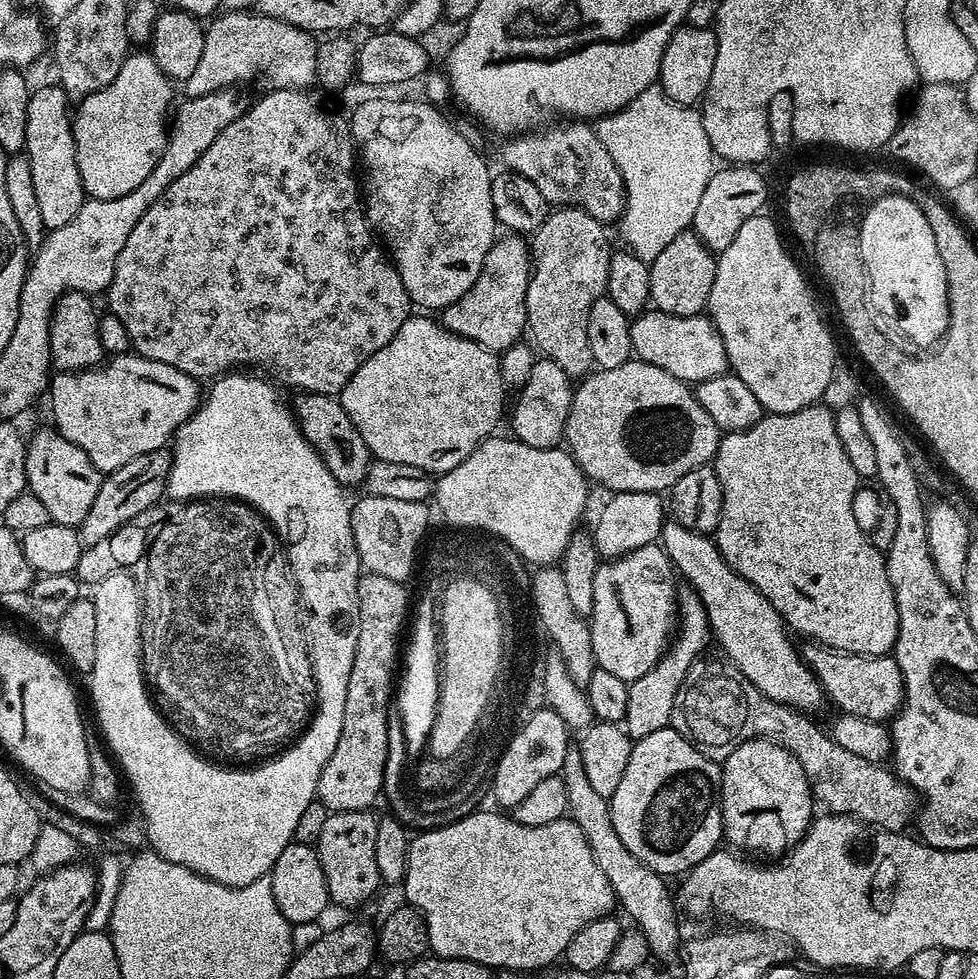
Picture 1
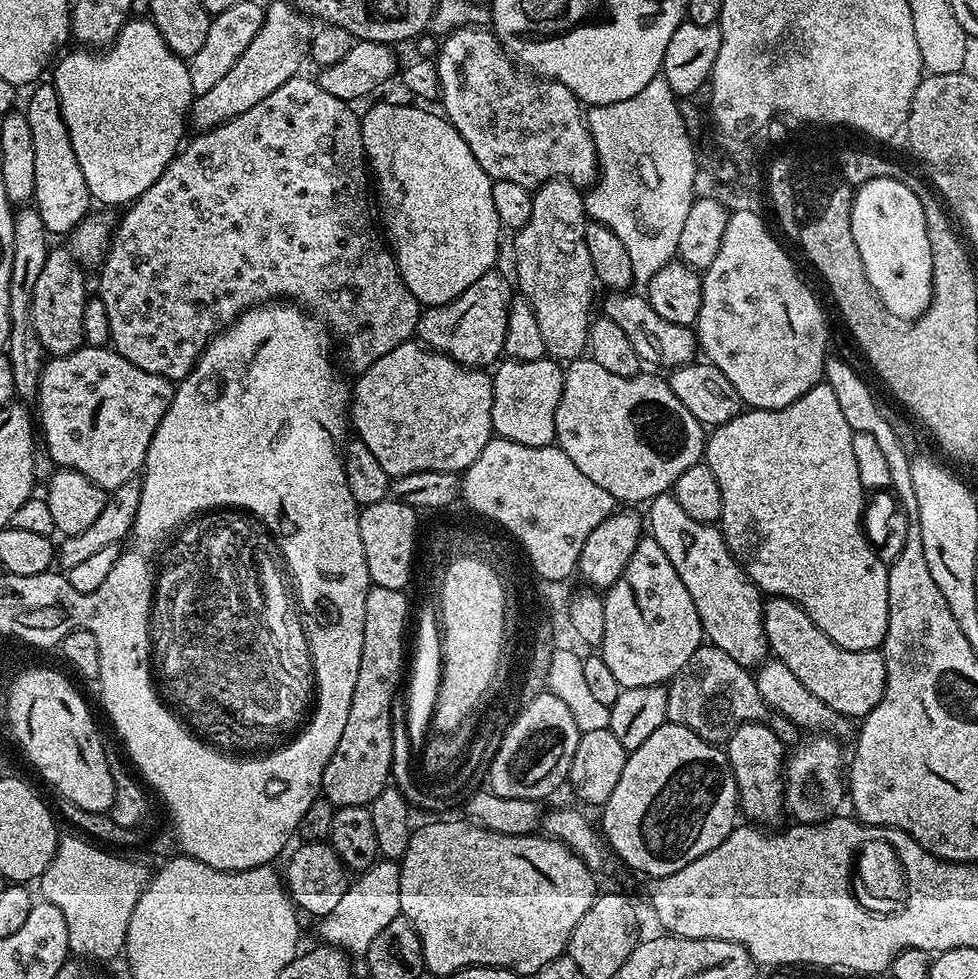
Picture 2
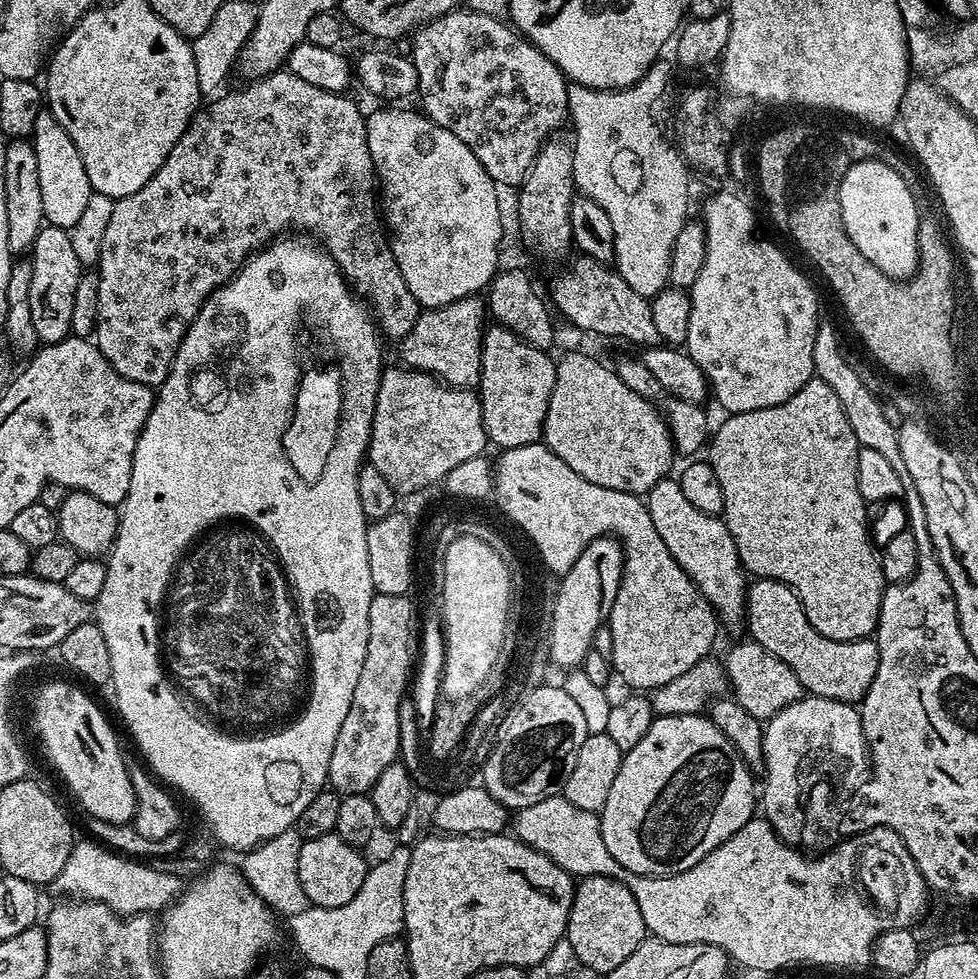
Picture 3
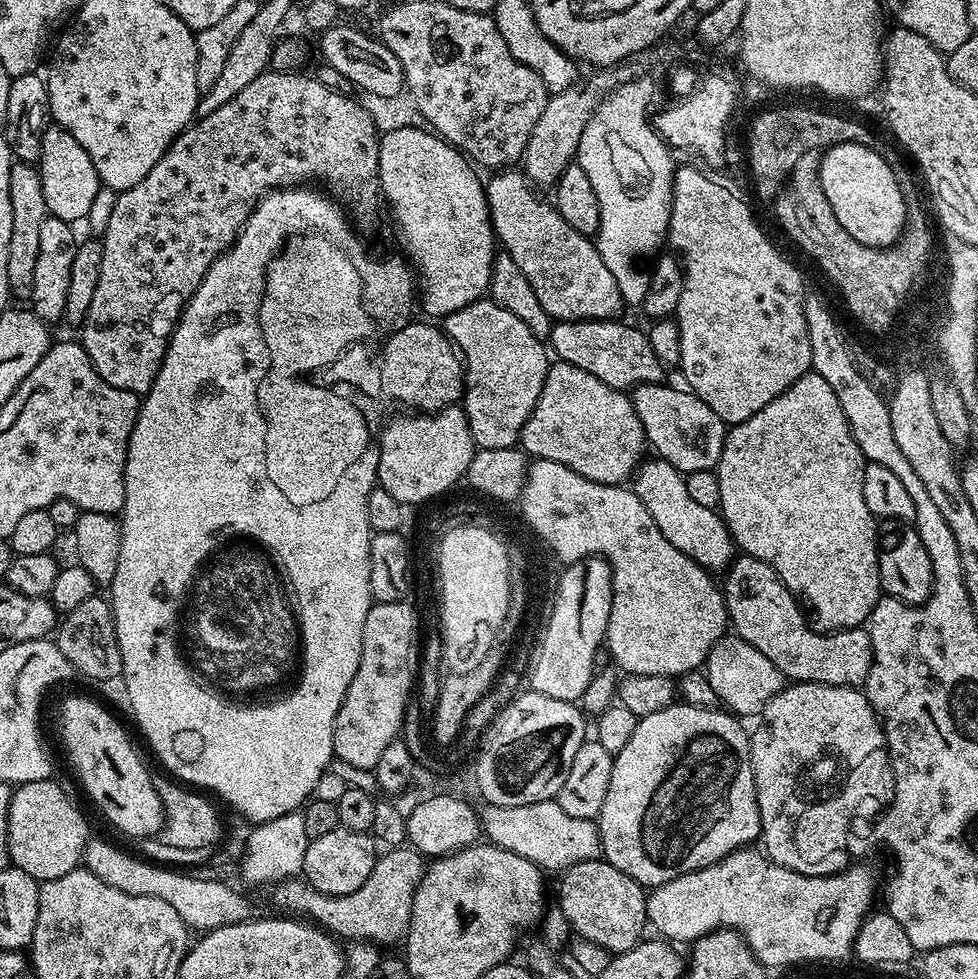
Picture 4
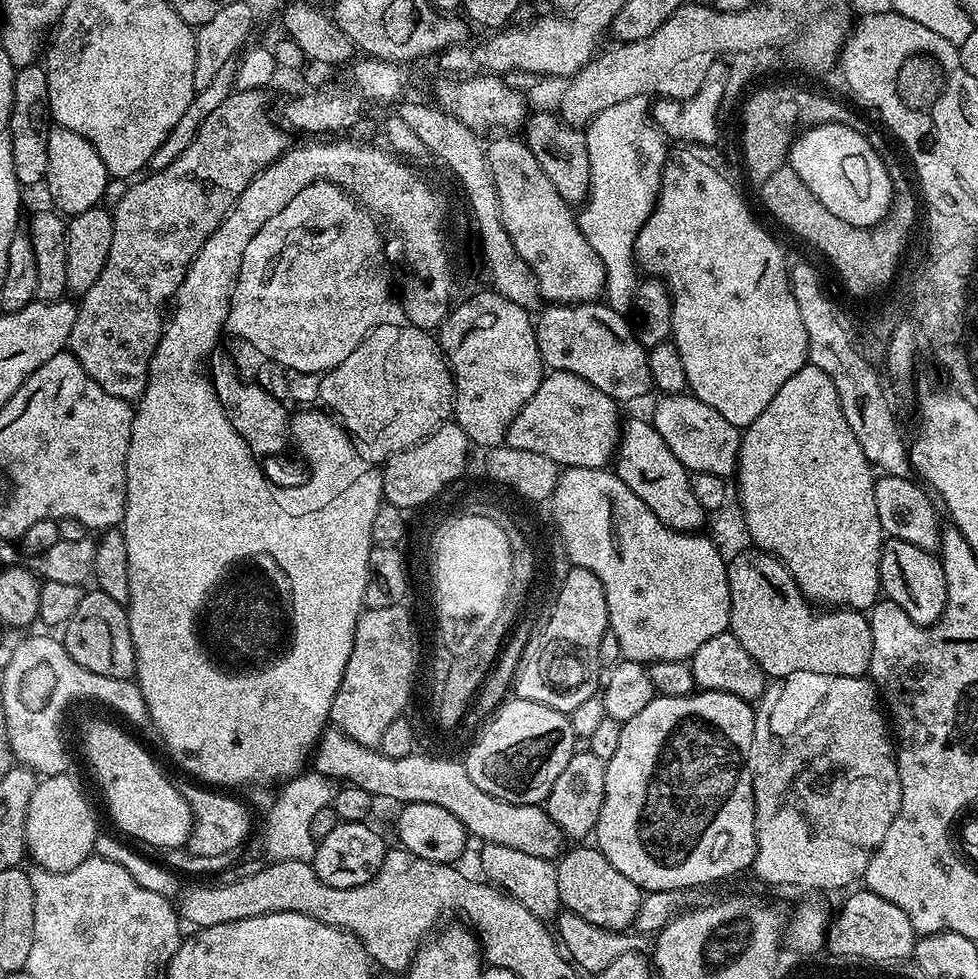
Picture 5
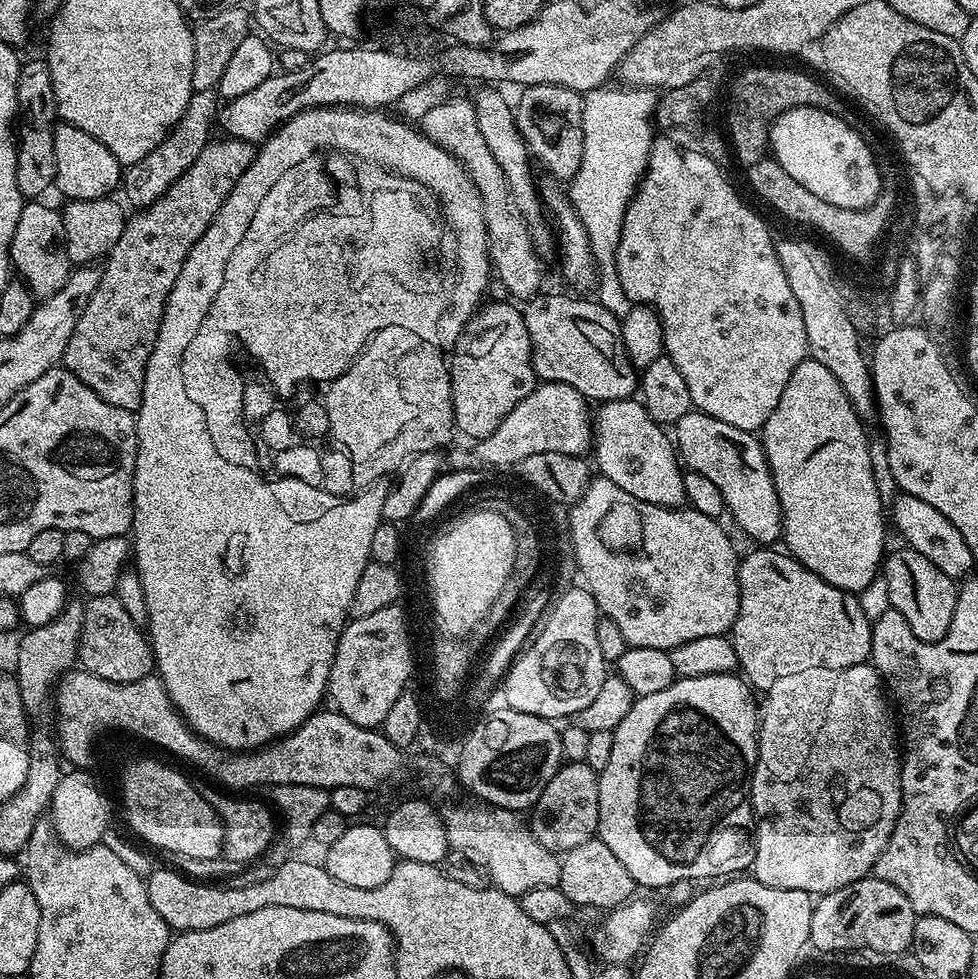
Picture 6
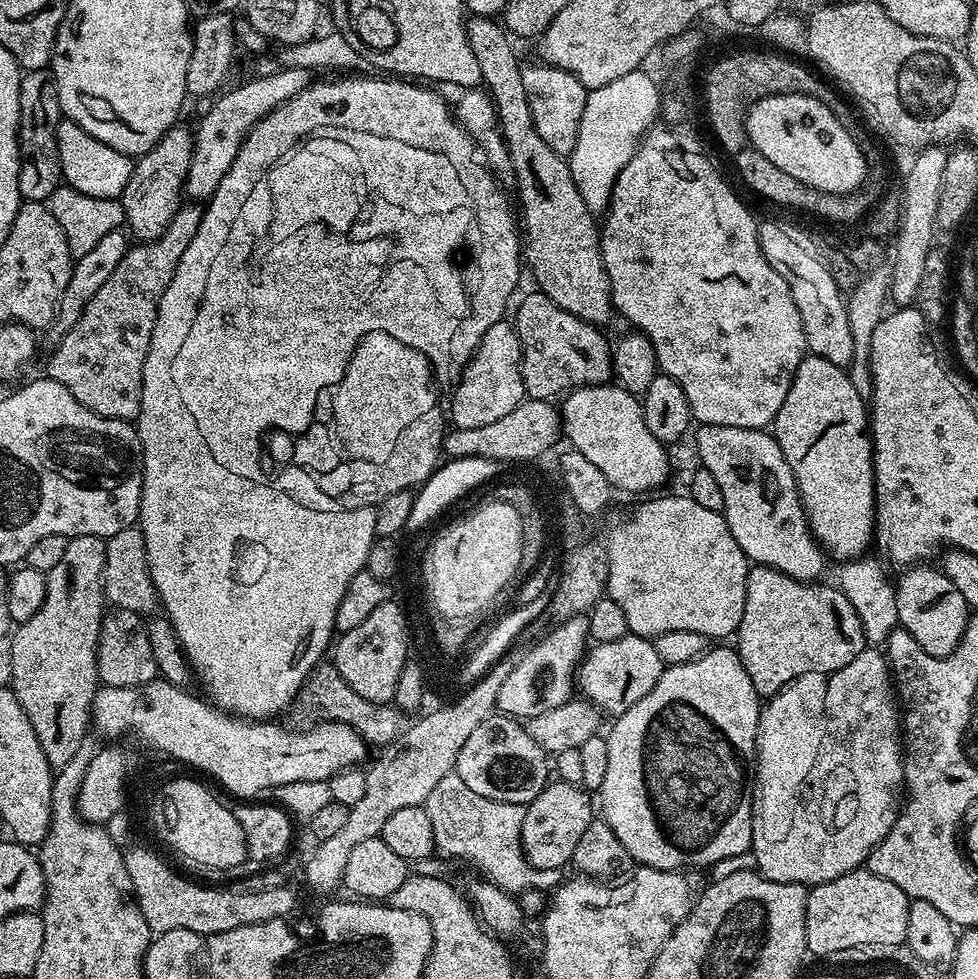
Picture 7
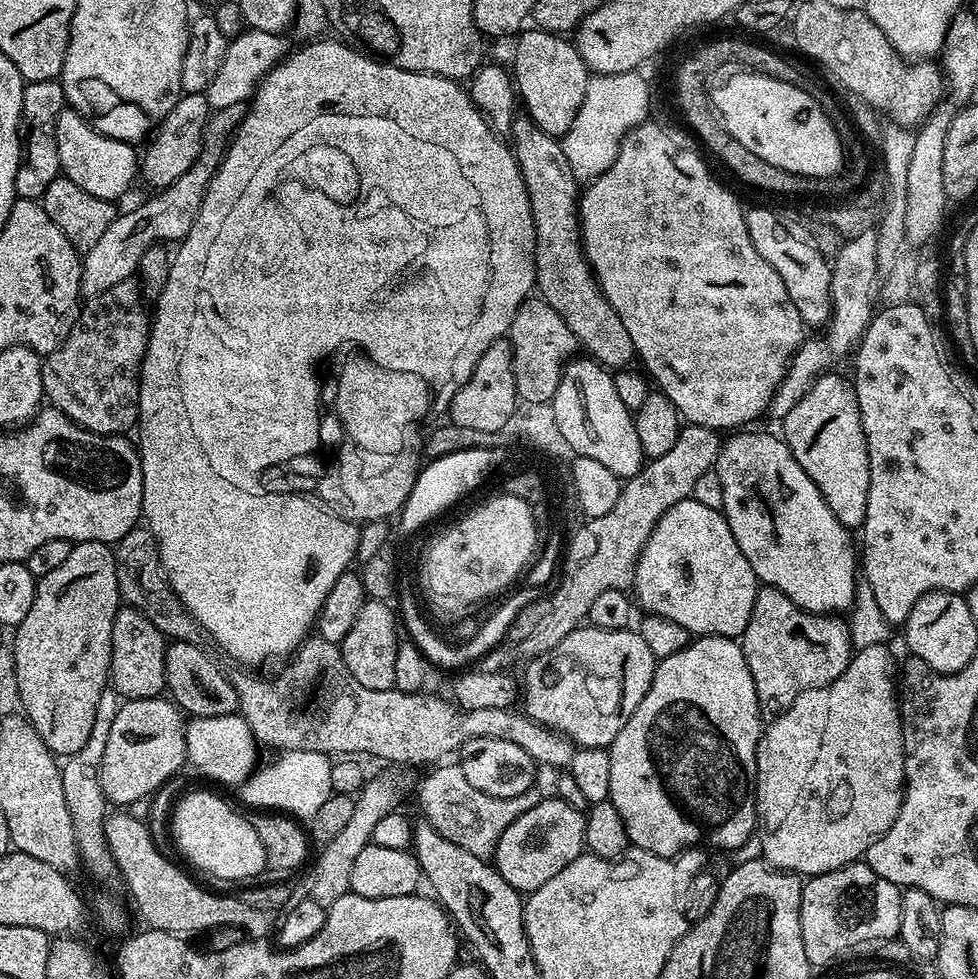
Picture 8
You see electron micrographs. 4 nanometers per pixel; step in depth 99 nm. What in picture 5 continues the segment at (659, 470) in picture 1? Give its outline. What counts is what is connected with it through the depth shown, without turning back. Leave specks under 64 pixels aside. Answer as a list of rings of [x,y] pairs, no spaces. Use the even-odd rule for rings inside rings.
[[[549,371],[538,390],[534,390],[534,398],[510,422],[507,447],[546,454],[546,458],[564,468],[608,468],[613,463],[622,431],[622,419],[616,408],[619,408],[617,401],[602,394],[598,386],[590,386],[586,378]]]

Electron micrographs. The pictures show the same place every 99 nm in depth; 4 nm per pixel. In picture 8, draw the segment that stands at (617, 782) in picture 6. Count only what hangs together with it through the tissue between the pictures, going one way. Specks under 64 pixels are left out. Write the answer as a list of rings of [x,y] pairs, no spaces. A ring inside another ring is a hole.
[[[702,636],[693,639],[682,650],[659,661],[652,685],[646,690],[642,702],[630,714],[626,726],[614,738],[608,748],[610,754],[610,794],[614,810],[622,816],[629,841],[635,847],[659,856],[679,856],[685,850],[695,849],[696,844],[709,844],[712,848],[731,850],[742,846],[757,831],[756,822],[756,751],[762,731],[762,713],[758,694],[754,690],[754,678],[750,678],[750,666],[746,666],[743,647],[731,636]]]

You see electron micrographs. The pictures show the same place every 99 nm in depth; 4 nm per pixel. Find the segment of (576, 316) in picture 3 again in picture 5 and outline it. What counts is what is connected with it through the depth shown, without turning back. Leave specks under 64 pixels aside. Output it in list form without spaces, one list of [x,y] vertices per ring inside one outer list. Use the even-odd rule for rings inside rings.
[[[496,134],[487,141],[488,165],[494,178],[494,190],[498,192],[498,210],[502,214],[502,226],[506,226],[506,234],[510,234],[510,242],[514,242],[514,250],[522,254],[522,262],[534,270],[534,278],[538,278],[541,297],[554,304],[594,304],[605,295],[606,270],[602,266],[602,258],[594,254],[594,246],[586,242],[586,234],[576,221],[577,213],[573,205],[567,204],[558,194],[557,188],[546,178],[542,166],[538,166],[538,158],[530,150],[530,146],[519,135]]]

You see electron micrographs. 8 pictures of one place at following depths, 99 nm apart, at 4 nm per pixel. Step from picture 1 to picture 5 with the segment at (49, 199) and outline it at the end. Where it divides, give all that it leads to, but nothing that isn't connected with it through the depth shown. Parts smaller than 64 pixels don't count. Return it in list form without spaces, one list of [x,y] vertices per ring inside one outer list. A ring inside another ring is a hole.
[[[59,126],[48,130],[48,178],[46,189],[55,207],[65,217],[71,218],[82,214],[82,210],[97,207],[104,199],[104,191],[110,179],[106,170],[106,162],[98,158],[98,150],[82,138],[82,134],[74,134],[74,130],[66,130]]]

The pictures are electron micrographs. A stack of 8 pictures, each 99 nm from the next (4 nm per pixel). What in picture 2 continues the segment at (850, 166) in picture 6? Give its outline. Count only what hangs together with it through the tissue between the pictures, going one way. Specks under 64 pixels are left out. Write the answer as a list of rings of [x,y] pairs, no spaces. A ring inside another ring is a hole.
[[[876,177],[855,189],[852,197],[850,230],[861,254],[869,286],[885,306],[885,310],[904,321],[916,321],[927,310],[932,298],[934,262],[930,254],[930,238],[926,230],[926,214],[918,197],[902,182],[892,177]]]

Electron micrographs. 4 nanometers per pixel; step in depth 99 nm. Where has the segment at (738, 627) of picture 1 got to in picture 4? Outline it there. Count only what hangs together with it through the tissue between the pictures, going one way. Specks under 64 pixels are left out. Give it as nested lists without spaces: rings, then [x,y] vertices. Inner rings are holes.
[[[659,458],[645,459],[634,473],[636,497],[642,502],[642,506],[646,506],[646,510],[650,510],[654,526],[662,530],[662,535],[666,538],[666,542],[670,542],[670,546],[678,546],[682,554],[694,558],[709,572],[723,573],[734,559],[732,535],[717,509],[701,506],[688,493],[684,477],[685,473],[670,466],[670,462]]]

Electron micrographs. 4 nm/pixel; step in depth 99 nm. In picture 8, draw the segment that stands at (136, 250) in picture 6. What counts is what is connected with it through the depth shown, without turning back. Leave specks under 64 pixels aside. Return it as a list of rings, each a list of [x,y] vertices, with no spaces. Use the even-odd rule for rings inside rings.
[[[135,279],[123,280],[95,300],[87,301],[62,346],[47,353],[44,360],[42,382],[47,403],[94,434],[118,436],[127,433],[127,428],[137,427],[140,418],[140,364],[148,352],[150,312],[144,309],[139,286]]]

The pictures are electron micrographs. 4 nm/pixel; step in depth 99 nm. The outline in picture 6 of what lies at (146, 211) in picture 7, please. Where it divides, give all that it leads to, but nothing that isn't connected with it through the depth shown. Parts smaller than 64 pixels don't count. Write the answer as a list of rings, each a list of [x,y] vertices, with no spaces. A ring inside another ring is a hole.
[[[215,89],[193,92],[182,118],[178,120],[166,138],[145,157],[129,165],[122,176],[122,185],[128,193],[130,205],[134,208],[145,208],[164,196],[173,185],[193,165],[195,158],[201,154],[210,142],[210,130],[215,127],[220,109],[220,98]]]

